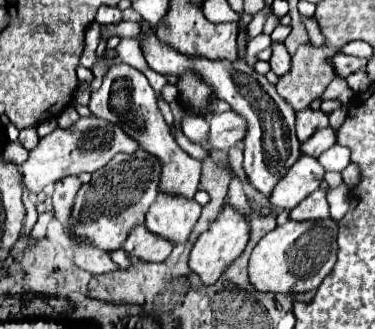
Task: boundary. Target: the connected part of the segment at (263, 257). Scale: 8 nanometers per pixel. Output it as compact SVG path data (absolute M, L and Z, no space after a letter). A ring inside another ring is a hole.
M288 221L266 233L250 255L248 281L258 293L306 293L318 289L322 279L336 263L338 223L324 221Z

